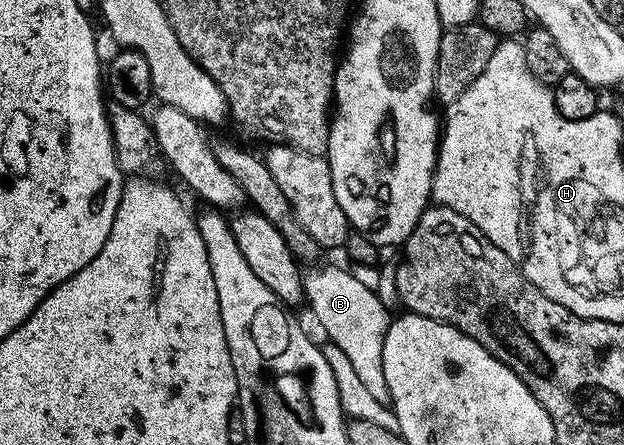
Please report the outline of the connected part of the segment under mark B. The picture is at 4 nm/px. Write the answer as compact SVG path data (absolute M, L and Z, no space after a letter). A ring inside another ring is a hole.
M313 265L303 276L303 291L307 305L310 305L314 317L317 319L325 336L337 345L352 362L353 370L358 374L361 382L368 388L381 404L389 405L391 394L385 383L384 373L384 341L392 320L386 305L377 297L375 291L353 277L348 268L337 265L327 265L323 268Z

